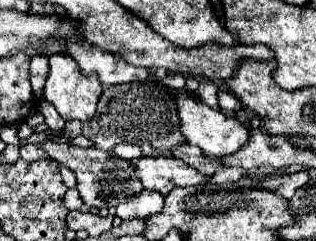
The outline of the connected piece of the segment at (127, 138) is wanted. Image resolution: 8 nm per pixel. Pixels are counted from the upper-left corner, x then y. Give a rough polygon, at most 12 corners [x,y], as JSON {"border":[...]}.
{"border":[[157,84],[109,86],[99,112],[67,122],[113,152],[167,152],[185,142],[175,100]]}

